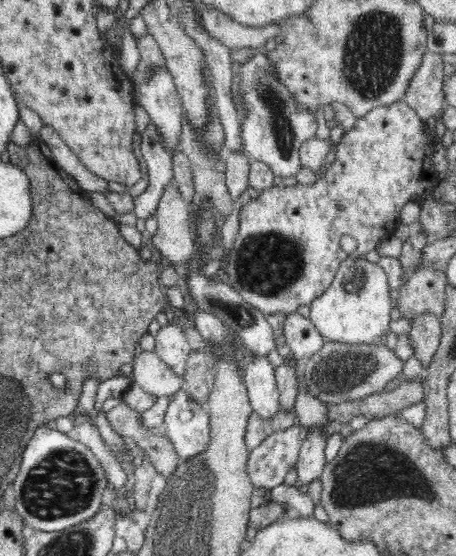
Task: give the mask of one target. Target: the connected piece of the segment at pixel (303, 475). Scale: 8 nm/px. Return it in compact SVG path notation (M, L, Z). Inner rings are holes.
M313 432L307 433L300 447L300 454L296 463L297 482L295 487L306 490L311 481L320 479L324 470L325 456L323 451L326 445L327 433Z

